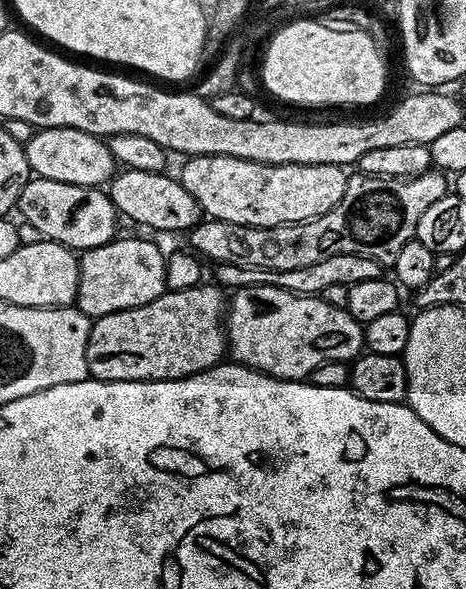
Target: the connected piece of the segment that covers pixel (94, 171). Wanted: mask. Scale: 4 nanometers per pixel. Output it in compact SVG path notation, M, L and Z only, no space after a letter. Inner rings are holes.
M43 127L24 144L31 172L39 179L64 181L68 185L102 187L116 174L116 164L109 146L99 136L71 127Z

